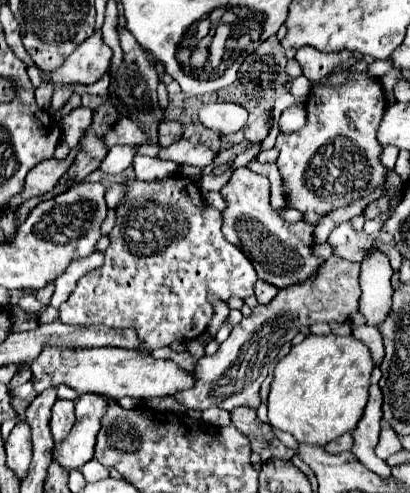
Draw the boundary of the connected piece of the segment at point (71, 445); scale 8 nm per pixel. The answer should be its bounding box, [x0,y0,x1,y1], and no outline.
[54,394,110,472]

